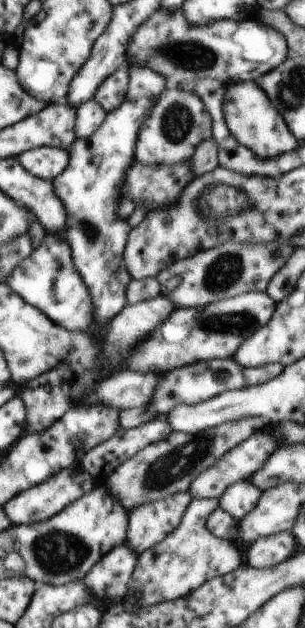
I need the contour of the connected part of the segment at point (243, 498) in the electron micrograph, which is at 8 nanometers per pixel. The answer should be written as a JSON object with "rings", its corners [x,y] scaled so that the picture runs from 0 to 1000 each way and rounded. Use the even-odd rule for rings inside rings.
{"rings":[[[810,764],[774,768],[770,772],[748,774],[744,783],[715,795],[711,804],[787,831],[807,818],[820,818],[839,809],[859,785],[862,780],[833,774],[826,768]]]}

